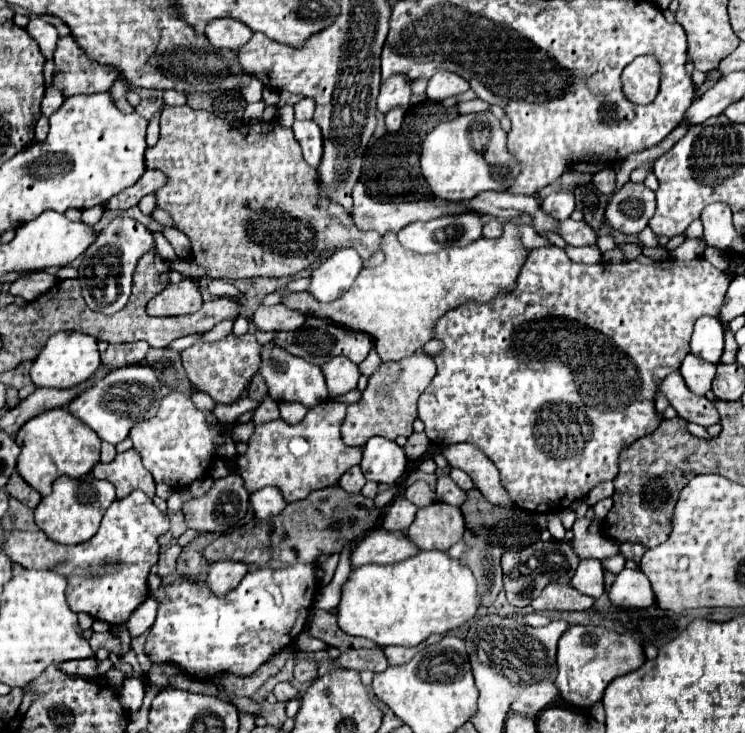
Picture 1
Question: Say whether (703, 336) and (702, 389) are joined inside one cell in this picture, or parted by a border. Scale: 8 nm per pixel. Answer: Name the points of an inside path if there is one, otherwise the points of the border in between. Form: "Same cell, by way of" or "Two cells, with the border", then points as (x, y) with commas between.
Two cells, with the border (690, 353), (695, 354), (700, 358), (703, 358), (704, 360), (706, 360), (706, 362), (711, 362), (712, 364), (717, 365)

